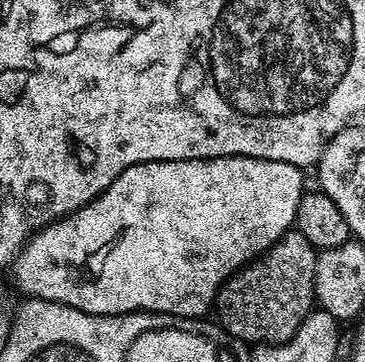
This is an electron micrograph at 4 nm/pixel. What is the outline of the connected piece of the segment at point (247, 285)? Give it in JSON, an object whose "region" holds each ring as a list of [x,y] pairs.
{"region":[[[291,228],[261,257],[236,270],[221,285],[215,303],[216,321],[228,337],[241,344],[289,341],[315,306],[313,281],[317,256],[318,251],[309,243],[307,236]]]}

